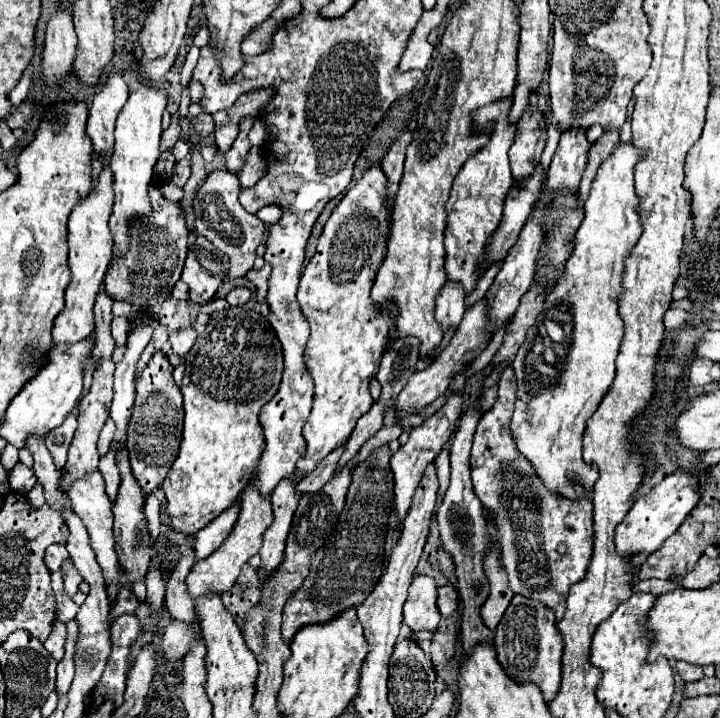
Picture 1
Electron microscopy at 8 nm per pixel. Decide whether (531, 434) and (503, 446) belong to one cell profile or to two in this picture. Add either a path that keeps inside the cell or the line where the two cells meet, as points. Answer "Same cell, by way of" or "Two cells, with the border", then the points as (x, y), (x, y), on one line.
Two cells, with the border (518, 397), (513, 418), (510, 420), (510, 434), (513, 434), (517, 449), (533, 464), (534, 470), (538, 475)

